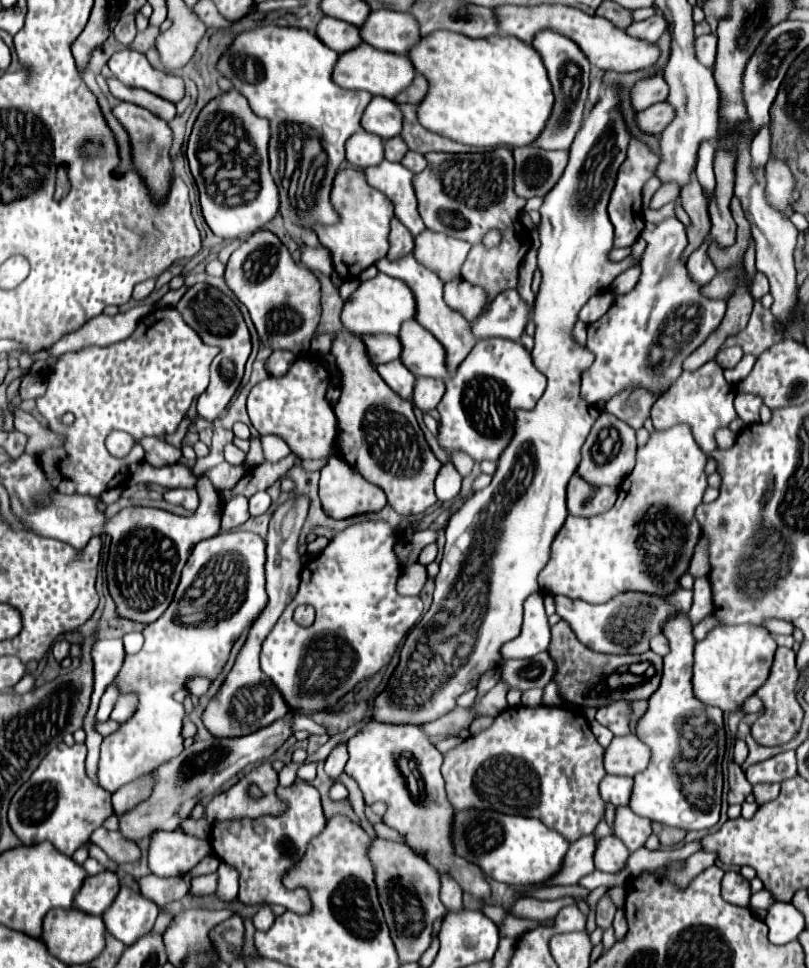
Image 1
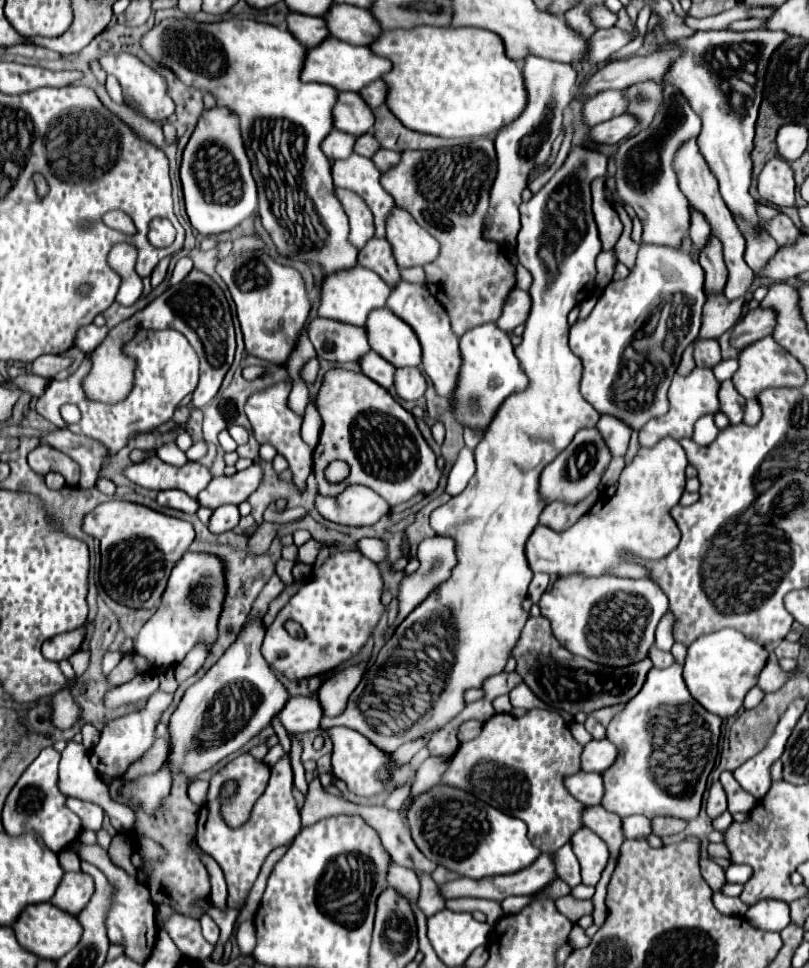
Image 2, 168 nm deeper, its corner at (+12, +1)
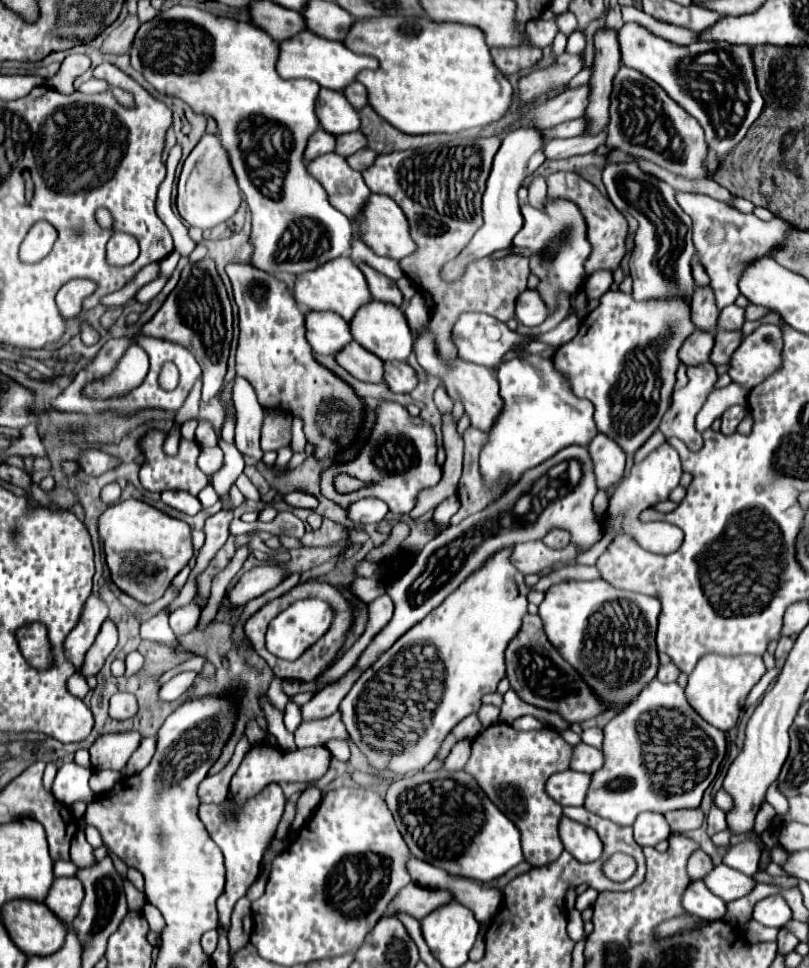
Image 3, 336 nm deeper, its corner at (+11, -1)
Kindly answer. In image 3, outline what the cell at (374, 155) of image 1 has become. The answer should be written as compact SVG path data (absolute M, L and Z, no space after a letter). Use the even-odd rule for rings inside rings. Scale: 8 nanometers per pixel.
M324 130L314 132L312 138L308 140L308 146L306 146L306 160L314 160L318 156L334 152L334 142L336 142L334 134L328 134Z

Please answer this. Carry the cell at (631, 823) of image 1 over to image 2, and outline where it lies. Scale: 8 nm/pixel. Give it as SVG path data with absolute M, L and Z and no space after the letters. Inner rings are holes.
M627 816L623 818L623 832L625 832L625 838L645 840L653 832L651 820L645 816Z

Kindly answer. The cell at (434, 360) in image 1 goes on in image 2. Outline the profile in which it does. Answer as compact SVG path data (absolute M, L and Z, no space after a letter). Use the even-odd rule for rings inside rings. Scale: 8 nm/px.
M387 306L369 312L365 330L369 346L395 368L421 364L421 346L415 332Z

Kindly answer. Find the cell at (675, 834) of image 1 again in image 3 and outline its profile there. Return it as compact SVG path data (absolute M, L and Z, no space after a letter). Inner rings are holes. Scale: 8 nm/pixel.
M676 810L676 812L666 812L664 814L668 826L672 832L690 832L702 826L704 822L704 814L702 810Z

